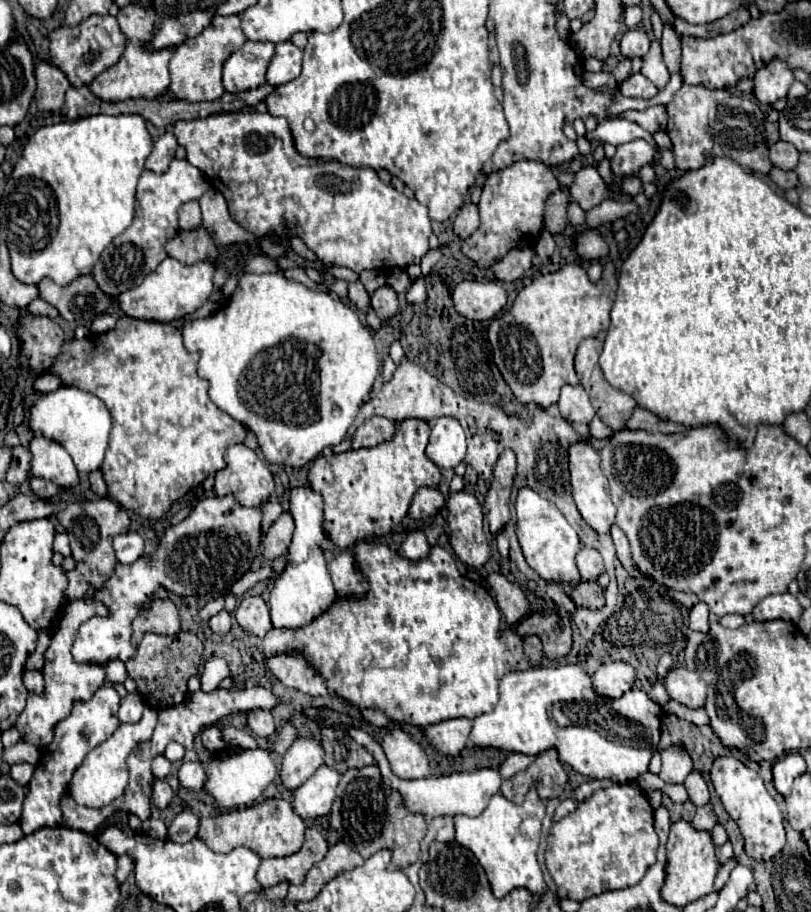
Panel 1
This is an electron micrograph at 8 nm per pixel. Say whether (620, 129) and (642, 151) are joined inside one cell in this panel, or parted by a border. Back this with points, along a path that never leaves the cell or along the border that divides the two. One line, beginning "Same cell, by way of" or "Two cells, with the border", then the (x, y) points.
Two cells, with the border (616, 146), (634, 141), (636, 138), (641, 138), (650, 143), (656, 152)

